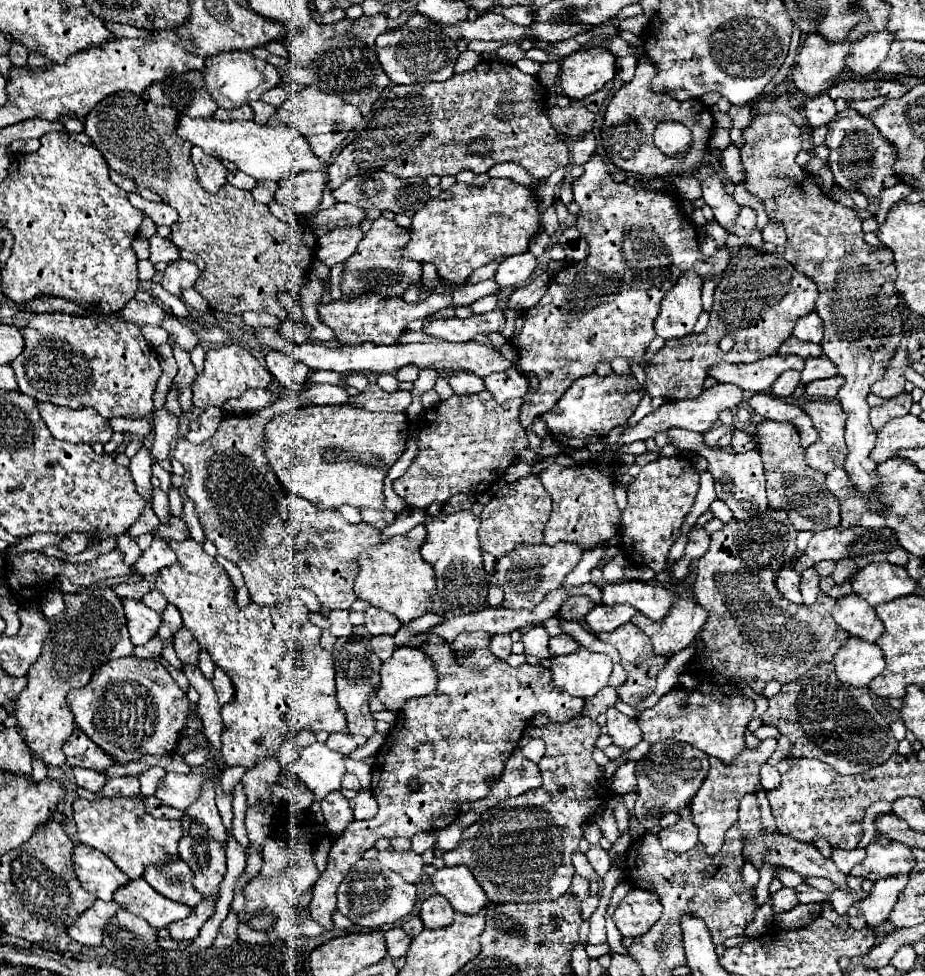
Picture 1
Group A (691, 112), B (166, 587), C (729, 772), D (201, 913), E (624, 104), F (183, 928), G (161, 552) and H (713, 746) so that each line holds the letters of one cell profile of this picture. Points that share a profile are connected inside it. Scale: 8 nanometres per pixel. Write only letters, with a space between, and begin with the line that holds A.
A E
B
C
D F
G
H

